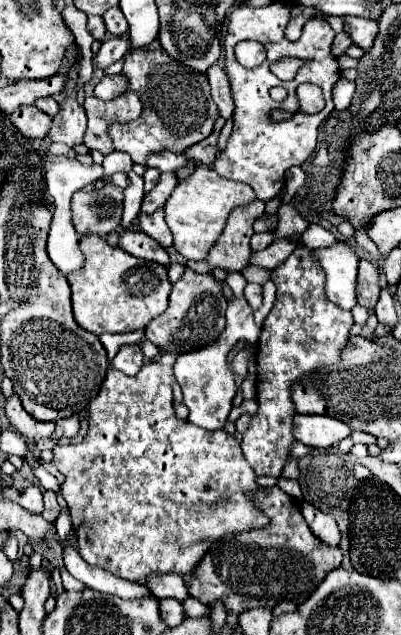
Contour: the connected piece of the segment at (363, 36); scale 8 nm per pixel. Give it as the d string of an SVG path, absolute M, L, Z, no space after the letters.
M345 16L345 30L351 36L353 44L357 44L363 50L369 50L373 44L373 38L379 32L379 26L375 20L357 18L357 16Z

